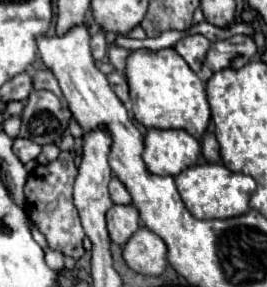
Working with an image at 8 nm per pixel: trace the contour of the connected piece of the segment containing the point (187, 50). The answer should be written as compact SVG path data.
M195 33L195 35L183 37L183 39L175 45L175 51L187 61L187 65L189 65L195 73L199 73L199 69L201 69L201 65L203 65L203 59L205 59L205 53L207 53L209 47L211 47L211 41L209 41L205 35Z

